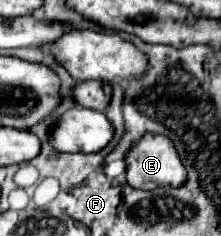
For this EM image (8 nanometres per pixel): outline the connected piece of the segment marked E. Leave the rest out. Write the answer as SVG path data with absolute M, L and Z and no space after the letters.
M144 134L140 140L132 144L132 148L126 152L126 182L132 188L140 190L154 190L158 186L182 186L186 182L186 170L178 158L178 152L170 138L162 134Z

